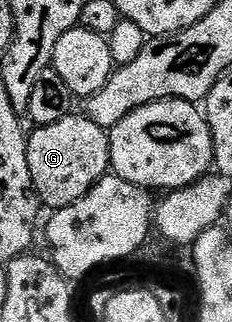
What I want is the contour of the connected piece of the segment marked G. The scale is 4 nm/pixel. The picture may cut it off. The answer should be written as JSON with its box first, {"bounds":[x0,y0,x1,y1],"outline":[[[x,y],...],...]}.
{"bounds":[27,113,110,208],"outline":[[[70,113],[62,120],[42,127],[34,126],[27,135],[27,165],[31,169],[31,181],[37,191],[37,197],[46,208],[66,207],[79,197],[83,197],[110,170],[109,166],[109,131],[95,125],[83,113]]]}

